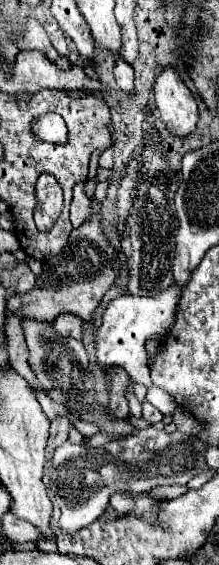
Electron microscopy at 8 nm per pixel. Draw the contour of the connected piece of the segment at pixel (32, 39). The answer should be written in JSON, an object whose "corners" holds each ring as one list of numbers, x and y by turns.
{"corners":[[30,18,30,20,26,22,24,34,18,38,18,48,20,48,20,50,42,50,48,58,52,58,52,62,56,62,56,66,60,66,60,68,64,68,64,70,68,70,68,68,72,66,72,64,68,62,68,58,60,56,60,54,52,48,46,30,44,30,44,28,40,26,40,22,36,22,34,18]]}

